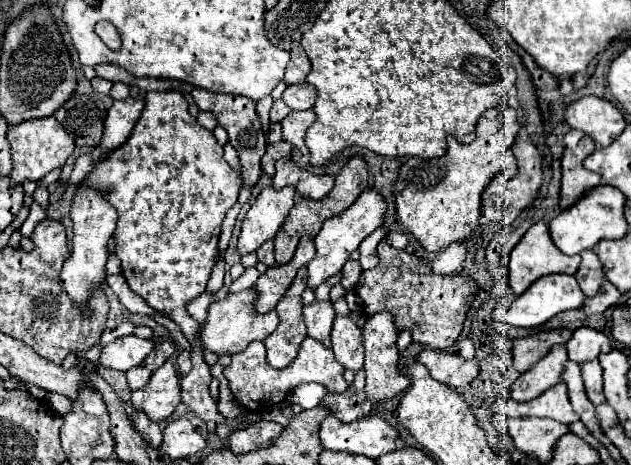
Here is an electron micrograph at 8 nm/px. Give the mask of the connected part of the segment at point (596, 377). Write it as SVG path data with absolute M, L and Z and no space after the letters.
M595 359L595 361L591 361L591 363L583 363L583 365L581 365L581 373L583 373L587 397L589 397L595 405L605 403L605 395L603 395L603 369L601 369L599 361Z

